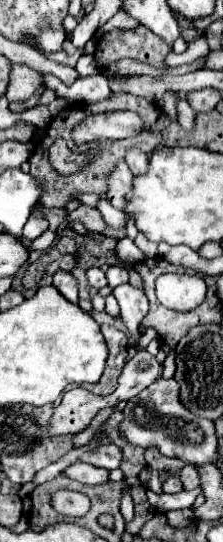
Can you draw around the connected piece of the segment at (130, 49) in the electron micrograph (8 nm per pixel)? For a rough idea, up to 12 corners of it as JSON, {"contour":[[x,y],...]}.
{"contour":[[149,28],[111,30],[95,50],[99,68],[123,58],[167,70],[171,48]]}

